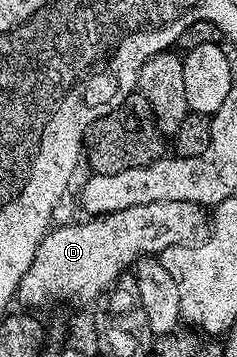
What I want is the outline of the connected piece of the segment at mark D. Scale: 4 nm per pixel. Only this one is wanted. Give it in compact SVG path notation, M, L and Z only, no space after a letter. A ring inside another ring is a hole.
M176 199L140 203L124 207L124 211L94 215L86 220L90 221L51 228L40 243L36 259L32 259L32 267L24 271L24 279L20 279L16 294L27 310L38 311L41 305L62 300L82 305L78 307L89 306L97 302L139 258L189 246L208 229L208 213L203 206Z

